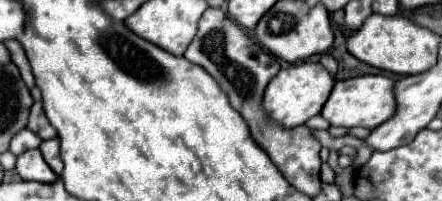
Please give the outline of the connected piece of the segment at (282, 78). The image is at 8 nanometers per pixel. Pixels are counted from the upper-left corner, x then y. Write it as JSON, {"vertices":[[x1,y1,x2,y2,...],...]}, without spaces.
{"vertices":[[310,61,294,63,290,67,280,69,278,75,268,83,264,93,264,109,274,121,282,123,284,127,304,125,310,117,320,113,334,83,336,83,334,77,320,63,310,63]]}

